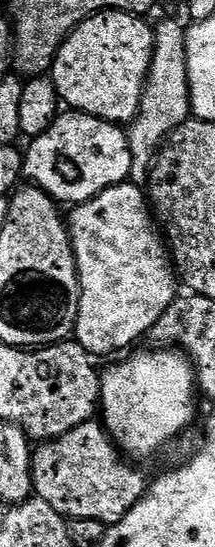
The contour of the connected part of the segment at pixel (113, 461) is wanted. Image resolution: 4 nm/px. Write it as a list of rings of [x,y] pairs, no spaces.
[[[97,419],[84,421],[79,427],[40,442],[32,450],[32,492],[45,504],[55,507],[55,511],[66,519],[78,517],[81,521],[102,521],[102,526],[105,527],[118,525],[127,515],[127,511],[135,507],[135,503],[144,495],[147,488],[147,481],[144,481],[135,470],[123,465],[121,460],[122,456],[105,432],[102,422]]]

